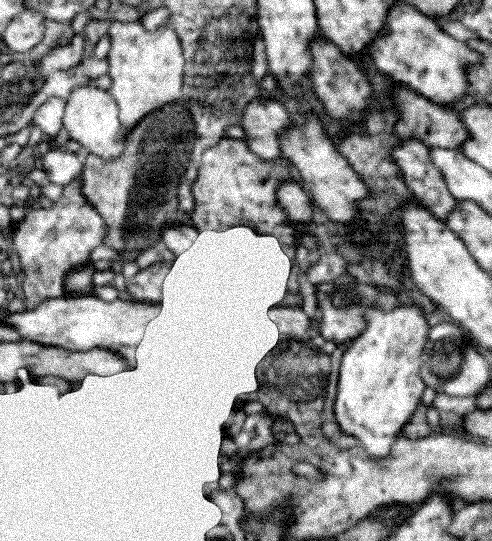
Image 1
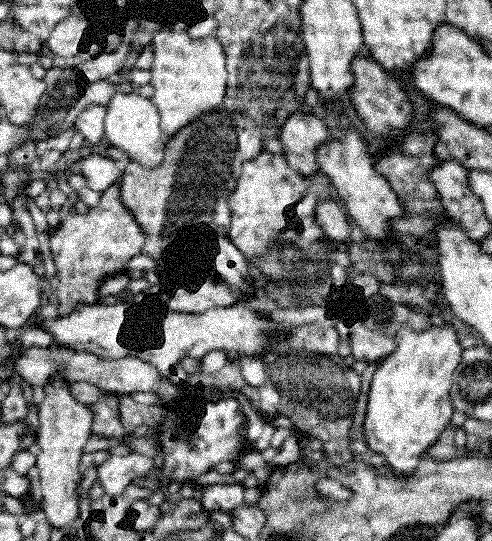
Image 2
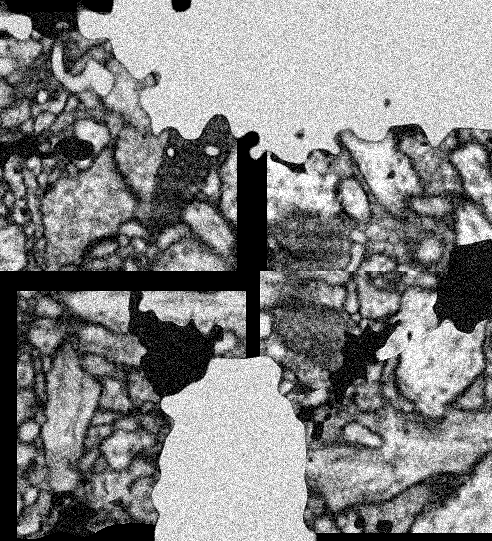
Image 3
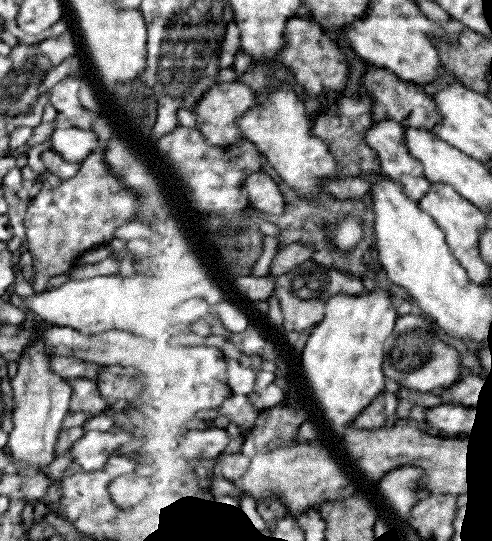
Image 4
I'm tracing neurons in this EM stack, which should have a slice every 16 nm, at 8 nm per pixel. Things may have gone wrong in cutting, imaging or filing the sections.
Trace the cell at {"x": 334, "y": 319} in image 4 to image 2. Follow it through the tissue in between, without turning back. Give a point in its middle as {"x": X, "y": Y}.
{"x": 410, "y": 405}

